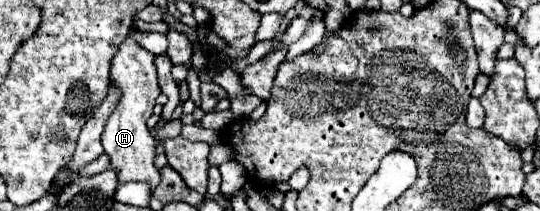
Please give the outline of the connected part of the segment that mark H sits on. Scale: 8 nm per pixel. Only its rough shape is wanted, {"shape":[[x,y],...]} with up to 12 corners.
{"shape":[[130,36],[112,60],[122,98],[102,132],[118,182],[154,190],[154,54]]}

